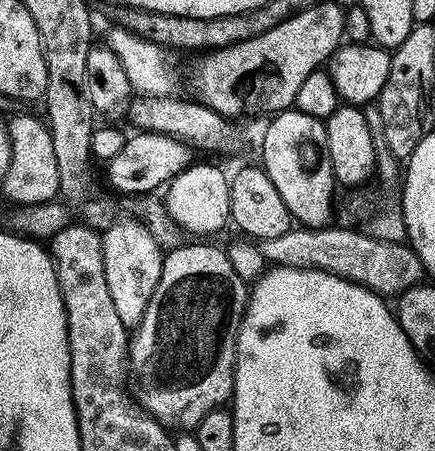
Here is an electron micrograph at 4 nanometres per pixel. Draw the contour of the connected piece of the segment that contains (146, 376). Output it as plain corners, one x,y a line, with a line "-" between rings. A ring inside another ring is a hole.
180,244
164,255
159,284
129,339
127,366
137,377
135,401
145,413
166,428
193,432
207,412
222,409
232,399
237,334
246,301
247,284
231,268
222,247
-
157,334
161,337
158,374

